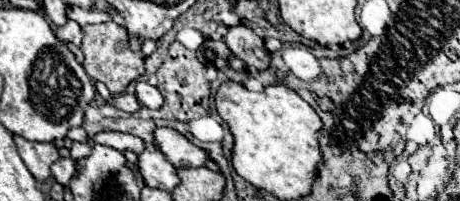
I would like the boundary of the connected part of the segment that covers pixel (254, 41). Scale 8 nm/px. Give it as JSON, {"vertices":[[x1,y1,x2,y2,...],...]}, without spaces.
{"vertices":[[247,25,229,27,225,43,233,55,237,55,241,61,245,61,247,67,259,67,259,63,263,63,255,55,255,47,263,47,263,41]]}

